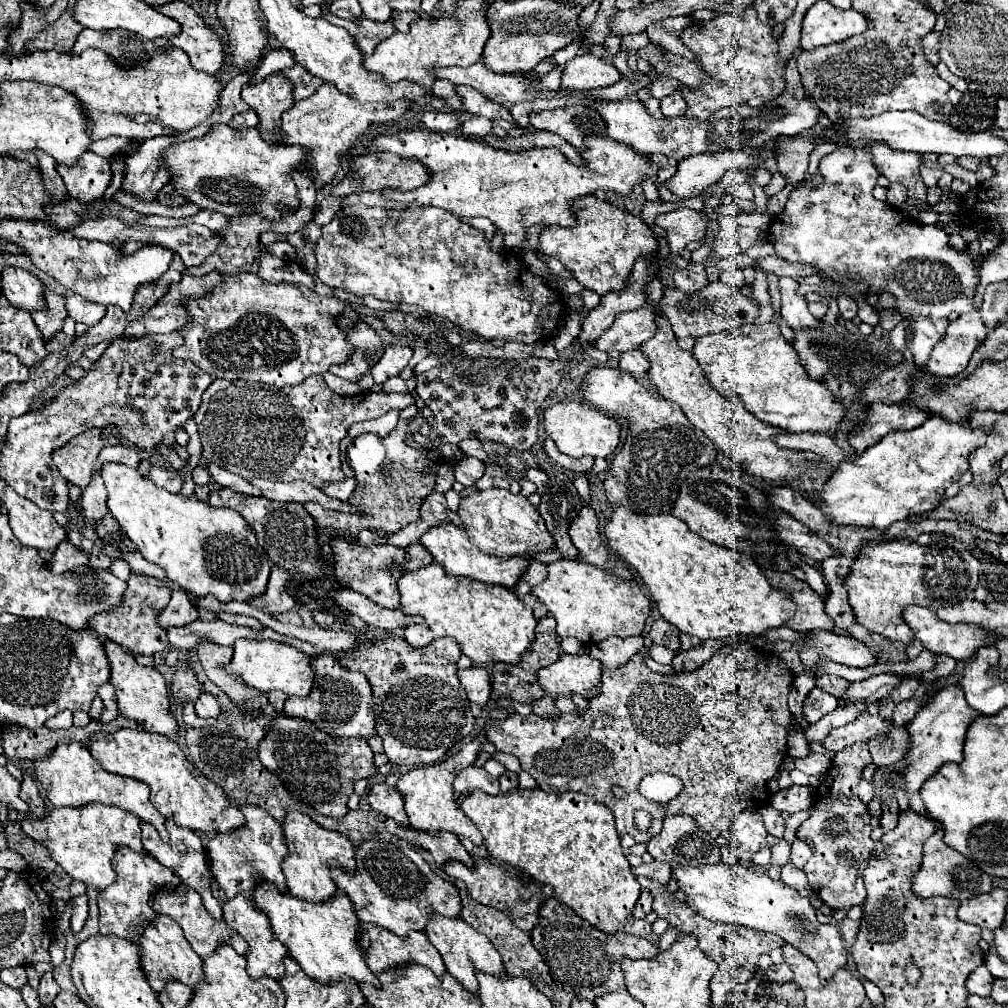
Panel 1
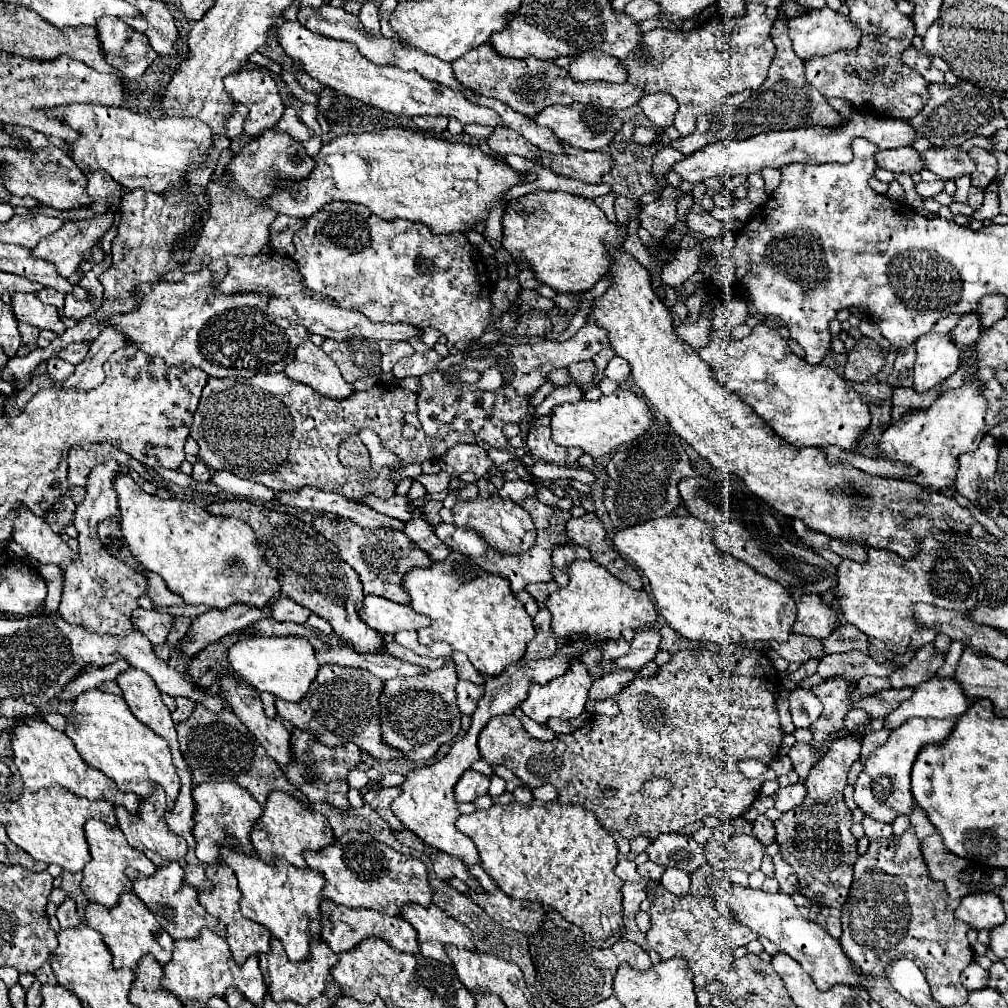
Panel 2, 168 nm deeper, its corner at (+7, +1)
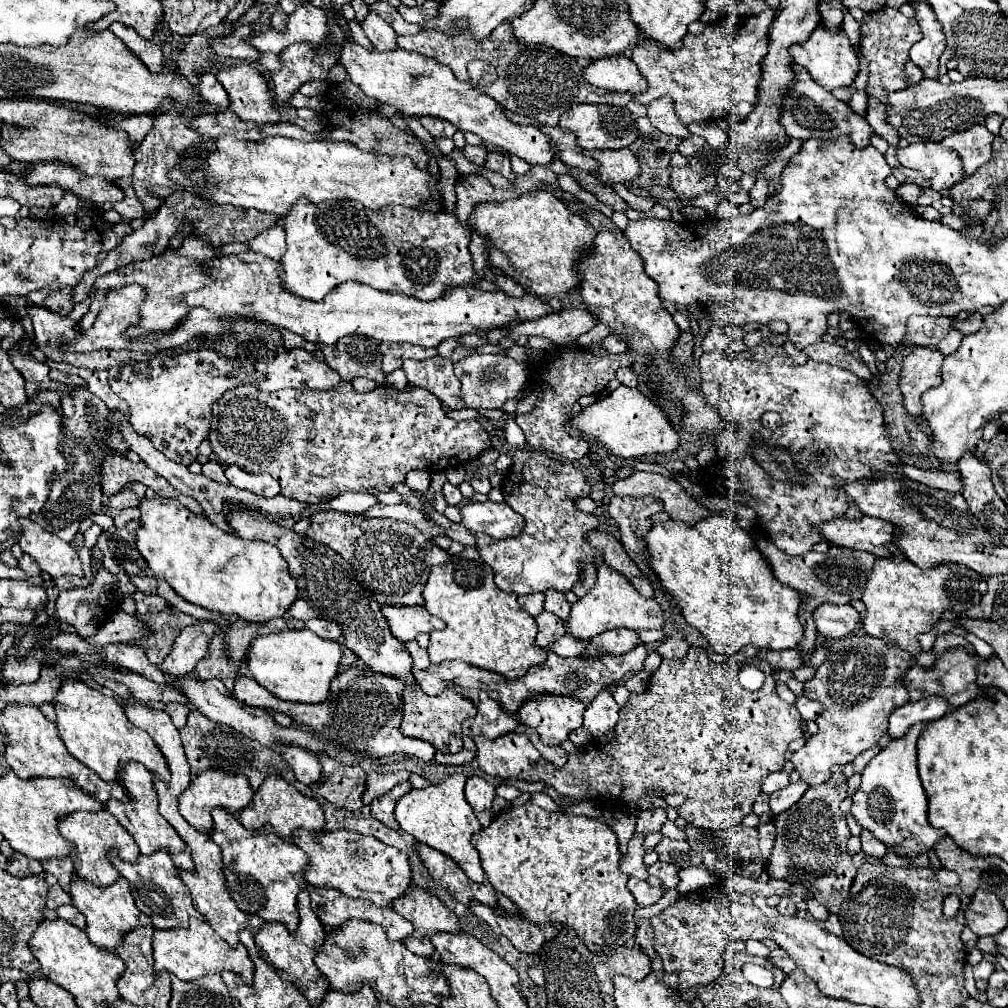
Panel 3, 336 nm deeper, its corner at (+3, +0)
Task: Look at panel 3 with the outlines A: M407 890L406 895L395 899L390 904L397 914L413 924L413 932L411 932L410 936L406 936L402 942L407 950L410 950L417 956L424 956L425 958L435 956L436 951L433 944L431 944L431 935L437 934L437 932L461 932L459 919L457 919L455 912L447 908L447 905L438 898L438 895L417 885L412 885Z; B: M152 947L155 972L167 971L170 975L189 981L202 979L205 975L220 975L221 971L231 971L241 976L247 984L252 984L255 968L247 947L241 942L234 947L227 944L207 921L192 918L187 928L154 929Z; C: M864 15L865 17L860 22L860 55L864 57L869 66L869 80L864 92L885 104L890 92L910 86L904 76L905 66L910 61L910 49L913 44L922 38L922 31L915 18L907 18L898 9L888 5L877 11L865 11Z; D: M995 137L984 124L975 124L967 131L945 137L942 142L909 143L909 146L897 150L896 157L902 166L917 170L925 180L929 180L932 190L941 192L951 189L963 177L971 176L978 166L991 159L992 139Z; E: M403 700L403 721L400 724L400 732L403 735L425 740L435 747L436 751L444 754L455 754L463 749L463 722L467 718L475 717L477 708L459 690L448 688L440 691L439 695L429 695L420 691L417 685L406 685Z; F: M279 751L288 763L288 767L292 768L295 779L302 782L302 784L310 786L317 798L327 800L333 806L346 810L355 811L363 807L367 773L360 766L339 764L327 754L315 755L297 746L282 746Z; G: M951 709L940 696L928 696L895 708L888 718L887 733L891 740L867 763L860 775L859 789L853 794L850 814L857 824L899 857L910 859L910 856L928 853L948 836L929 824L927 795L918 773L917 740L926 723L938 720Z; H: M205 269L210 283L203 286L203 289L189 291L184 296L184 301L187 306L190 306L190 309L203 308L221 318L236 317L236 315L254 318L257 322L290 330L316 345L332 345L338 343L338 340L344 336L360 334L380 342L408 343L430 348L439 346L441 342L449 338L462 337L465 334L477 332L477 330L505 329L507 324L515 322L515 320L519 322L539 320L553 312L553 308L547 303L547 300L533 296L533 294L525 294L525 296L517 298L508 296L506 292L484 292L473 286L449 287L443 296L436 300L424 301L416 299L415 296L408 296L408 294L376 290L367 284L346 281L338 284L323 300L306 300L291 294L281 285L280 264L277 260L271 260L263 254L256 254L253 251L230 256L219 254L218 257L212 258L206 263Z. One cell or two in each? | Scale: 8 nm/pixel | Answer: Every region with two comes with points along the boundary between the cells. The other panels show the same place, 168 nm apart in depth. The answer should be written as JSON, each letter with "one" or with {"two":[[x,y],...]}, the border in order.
{"A":"one","B":"one","C":"one","D":{"two":[[941,142],[952,149],[962,161],[964,176]]},"E":"one","F":{"two":[[318,755],[317,758],[321,765],[322,775],[319,781],[310,787]]},"G":{"two":[[925,723],[915,723],[903,735],[891,740]]},"H":"one"}

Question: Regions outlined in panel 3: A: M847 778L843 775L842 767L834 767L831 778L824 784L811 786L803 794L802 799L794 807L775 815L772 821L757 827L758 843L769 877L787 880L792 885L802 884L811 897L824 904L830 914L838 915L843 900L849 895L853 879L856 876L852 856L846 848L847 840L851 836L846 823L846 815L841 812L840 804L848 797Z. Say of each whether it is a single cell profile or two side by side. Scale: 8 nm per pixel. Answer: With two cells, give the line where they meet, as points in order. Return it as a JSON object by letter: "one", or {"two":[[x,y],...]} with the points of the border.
{"A":{"two":[[772,820],[775,828],[775,837],[766,860]]}}

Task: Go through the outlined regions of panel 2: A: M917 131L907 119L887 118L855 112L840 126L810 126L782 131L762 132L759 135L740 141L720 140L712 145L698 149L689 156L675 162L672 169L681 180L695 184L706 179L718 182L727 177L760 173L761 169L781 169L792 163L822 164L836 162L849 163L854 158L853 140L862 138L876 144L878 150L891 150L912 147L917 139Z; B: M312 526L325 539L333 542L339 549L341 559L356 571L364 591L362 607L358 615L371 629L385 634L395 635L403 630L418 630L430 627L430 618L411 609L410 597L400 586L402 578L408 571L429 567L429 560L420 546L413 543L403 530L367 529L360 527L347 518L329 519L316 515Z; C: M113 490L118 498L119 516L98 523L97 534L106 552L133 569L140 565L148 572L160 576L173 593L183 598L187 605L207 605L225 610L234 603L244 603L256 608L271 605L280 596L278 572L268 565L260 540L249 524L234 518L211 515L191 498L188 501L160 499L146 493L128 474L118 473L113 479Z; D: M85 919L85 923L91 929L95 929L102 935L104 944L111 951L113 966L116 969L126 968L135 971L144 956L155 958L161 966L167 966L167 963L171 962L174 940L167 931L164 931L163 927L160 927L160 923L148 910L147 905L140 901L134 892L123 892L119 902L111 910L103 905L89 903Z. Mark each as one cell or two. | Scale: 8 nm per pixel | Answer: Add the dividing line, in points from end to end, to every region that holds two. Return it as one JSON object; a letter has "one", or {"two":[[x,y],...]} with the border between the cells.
{"A":"one","B":{"two":[[364,594],[375,594],[394,602],[407,604]]},"C":{"two":[[119,516],[118,524],[122,537],[127,544],[128,551],[138,563]]},"D":"one"}

